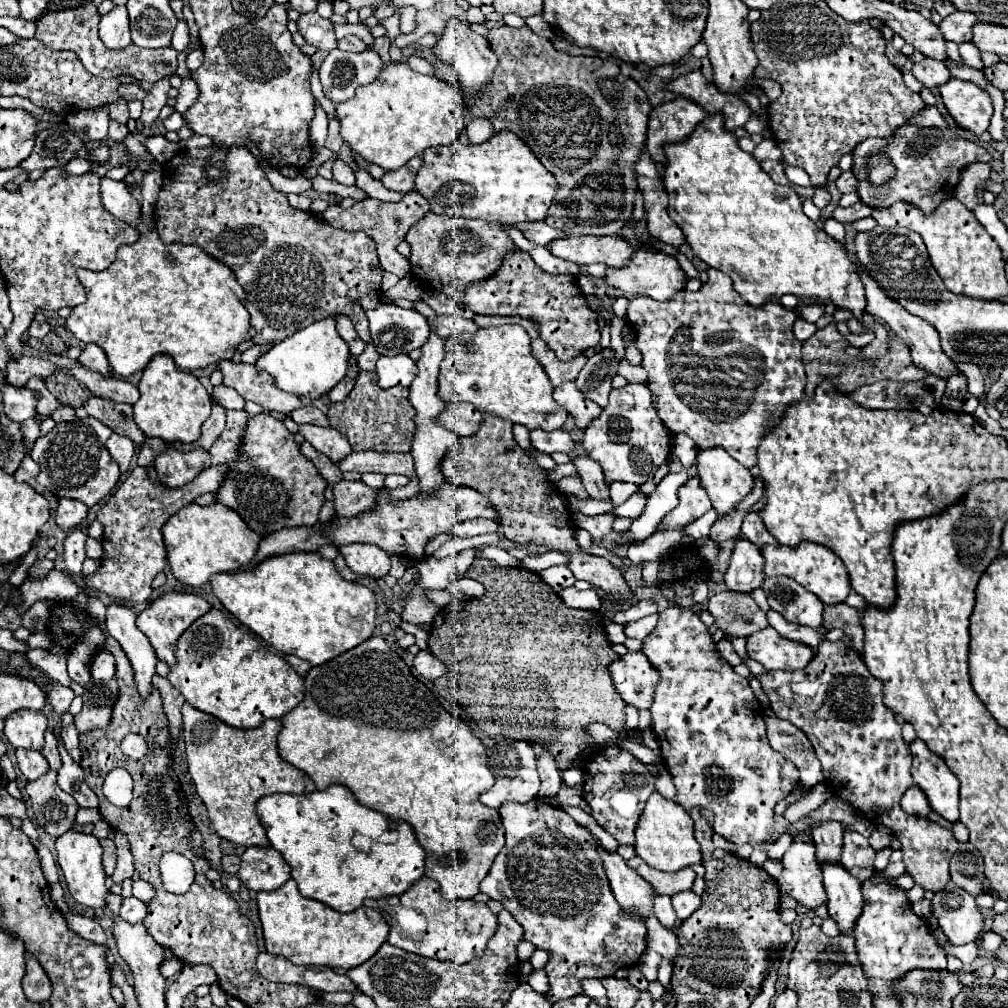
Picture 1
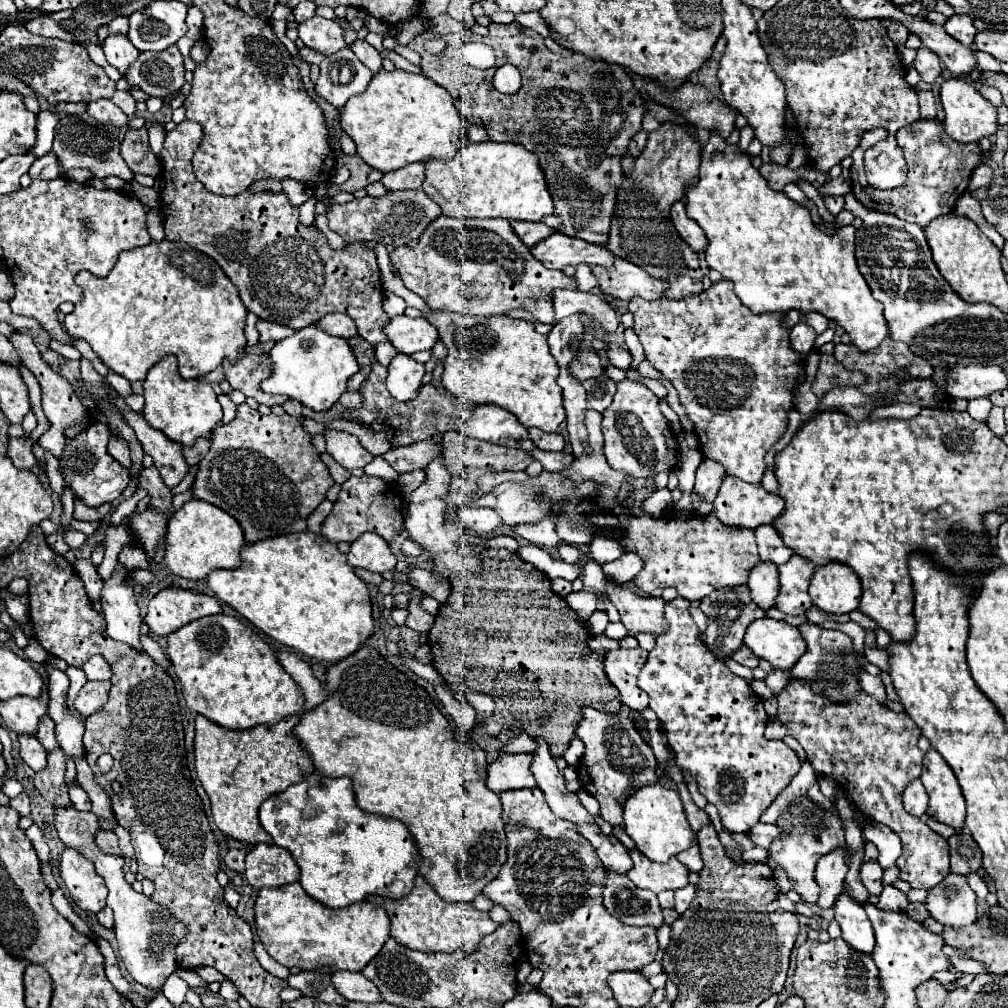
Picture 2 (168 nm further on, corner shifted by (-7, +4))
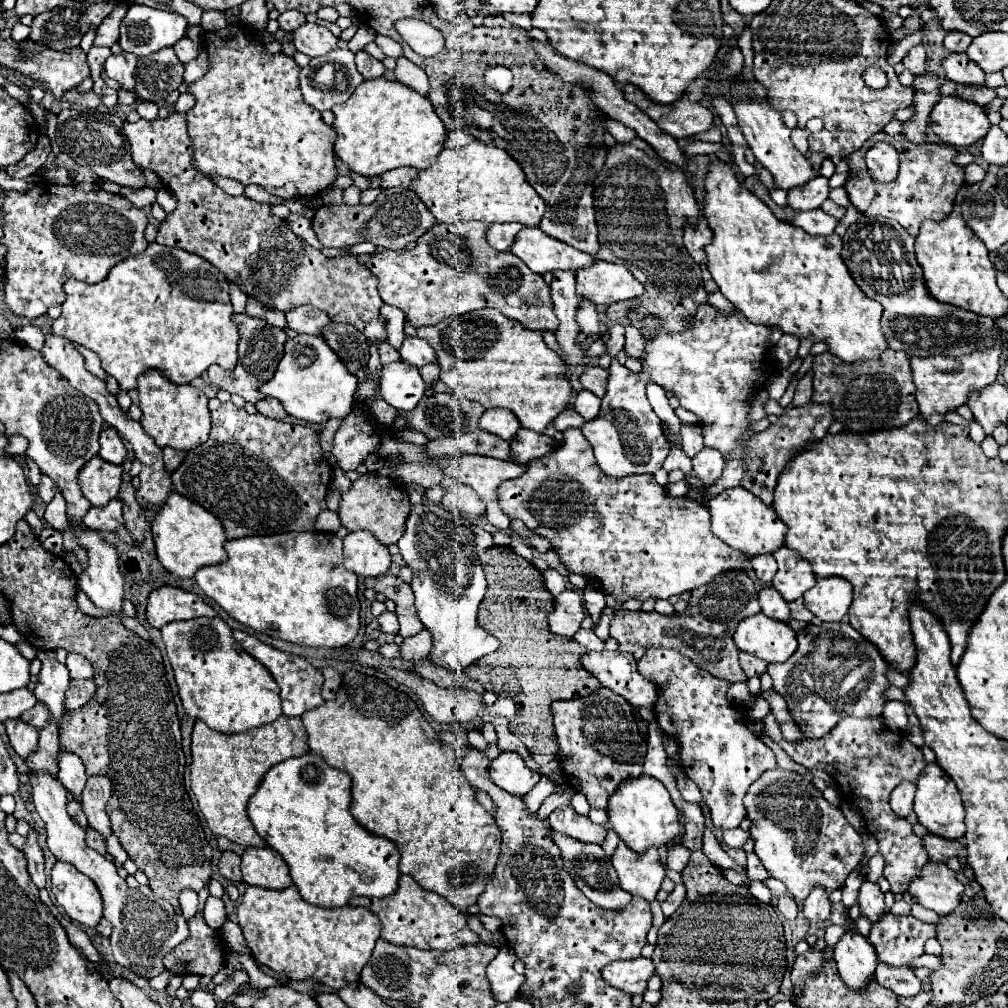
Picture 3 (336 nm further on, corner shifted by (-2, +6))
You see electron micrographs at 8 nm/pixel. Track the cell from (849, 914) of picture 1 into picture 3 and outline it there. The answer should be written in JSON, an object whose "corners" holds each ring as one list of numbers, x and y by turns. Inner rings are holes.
{"corners":[[850,928,836,944,834,960,838,964,840,978,850,990,866,990,866,984,874,980,874,970,878,964,874,946,854,928]]}

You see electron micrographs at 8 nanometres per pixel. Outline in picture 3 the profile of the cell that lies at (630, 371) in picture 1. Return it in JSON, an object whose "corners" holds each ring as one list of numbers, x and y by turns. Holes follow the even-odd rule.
{"corners":[[590,300,578,304,578,326,589,337,595,330,599,330,598,312]]}

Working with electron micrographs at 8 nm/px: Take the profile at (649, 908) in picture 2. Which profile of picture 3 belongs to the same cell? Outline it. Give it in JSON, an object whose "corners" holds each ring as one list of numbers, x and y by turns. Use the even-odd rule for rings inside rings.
{"corners":[[550,830,550,838,554,838,554,842,558,844,558,848,562,852,562,860,566,864,566,870,570,872,570,876,574,876,574,882,578,884,578,888,596,906,612,910,612,908,624,908,624,906,628,906,632,902,632,896,618,886,616,870,614,870,610,858,606,856,606,852,602,850,600,844,586,844,586,842,574,840,570,836,562,836,560,832,554,832,554,830]]}

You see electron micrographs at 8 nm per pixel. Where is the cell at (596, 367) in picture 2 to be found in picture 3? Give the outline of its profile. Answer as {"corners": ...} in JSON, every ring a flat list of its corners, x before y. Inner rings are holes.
{"corners":[[592,366,592,368,586,368,582,374,580,374,580,382,586,390,598,394,600,398,606,394,606,382,608,382,608,376,610,372,600,368,600,366]]}

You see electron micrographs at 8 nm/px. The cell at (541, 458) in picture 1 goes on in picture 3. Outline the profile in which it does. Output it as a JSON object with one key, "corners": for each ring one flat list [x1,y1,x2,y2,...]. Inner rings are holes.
{"corners":[[486,410,480,416,480,428,486,432,492,432,506,442,512,442,516,432,520,430,520,420,510,412,510,410]]}

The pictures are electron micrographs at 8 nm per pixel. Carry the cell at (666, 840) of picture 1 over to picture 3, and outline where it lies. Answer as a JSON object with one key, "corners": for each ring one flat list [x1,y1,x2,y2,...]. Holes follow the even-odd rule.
{"corners":[[648,774,630,778,630,780,622,780,622,784,610,794,608,820,612,824,612,830,620,836,620,840,628,848,632,848,634,852,640,852,640,854,646,852,650,846,670,844,680,834,678,808,674,806,666,786]]}

